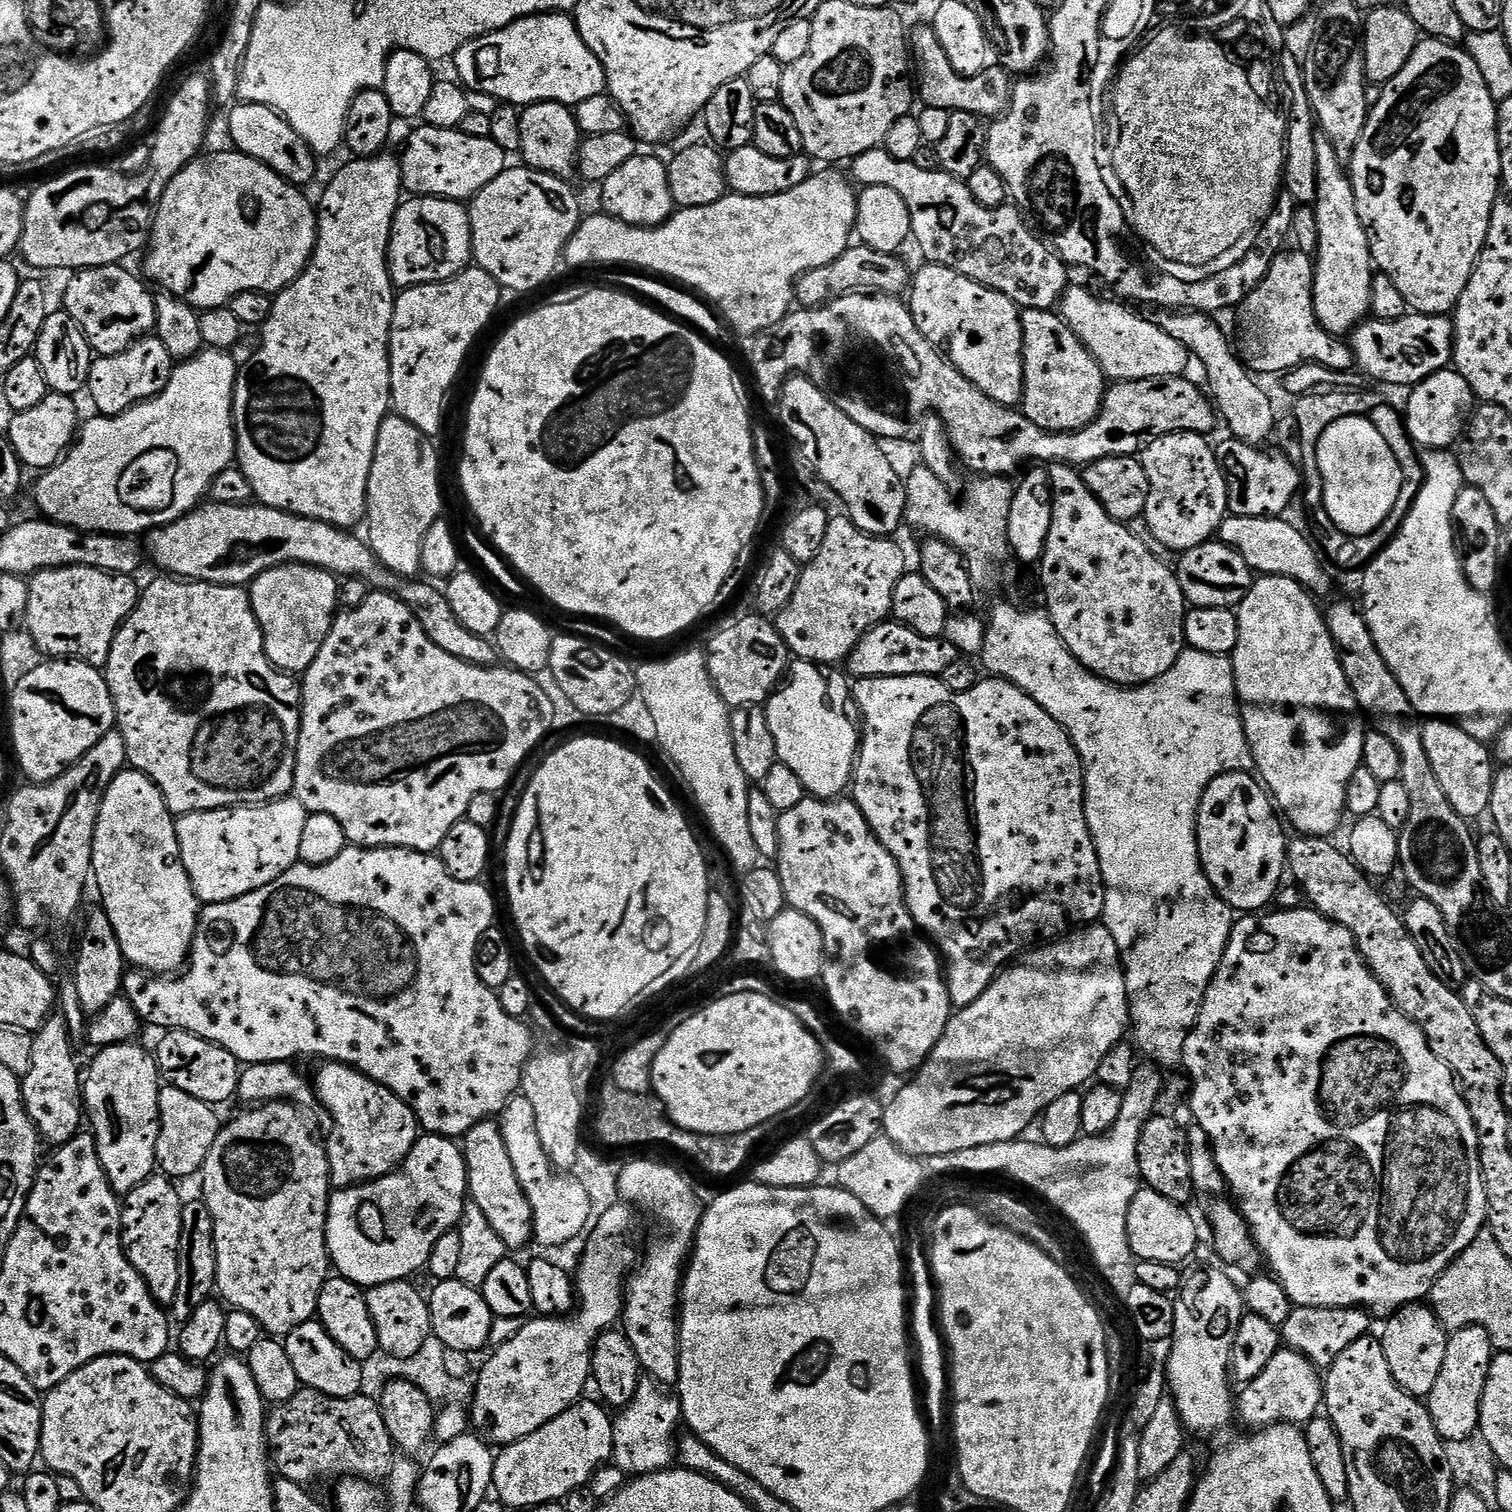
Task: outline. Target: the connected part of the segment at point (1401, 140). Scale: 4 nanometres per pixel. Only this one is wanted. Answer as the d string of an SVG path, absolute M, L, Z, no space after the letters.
M1424 38L1417 43L1410 54L1406 66L1391 80L1383 85L1384 93L1375 97L1371 105L1368 121L1360 135L1360 141L1350 154L1350 179L1354 190L1354 202L1358 210L1358 218L1368 232L1368 248L1372 251L1373 265L1384 272L1398 286L1402 298L1408 303L1413 313L1443 316L1451 313L1460 300L1462 290L1466 290L1466 282L1476 269L1476 259L1484 249L1488 237L1488 223L1492 217L1492 207L1496 194L1500 190L1500 143L1496 137L1497 101L1492 99L1490 90L1486 90L1486 82L1474 62L1463 47L1441 39Z

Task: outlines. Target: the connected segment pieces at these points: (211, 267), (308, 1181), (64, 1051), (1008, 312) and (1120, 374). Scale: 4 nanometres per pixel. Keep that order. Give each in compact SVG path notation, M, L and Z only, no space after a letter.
M235 150L228 152L212 152L201 154L188 163L176 177L166 186L162 194L160 203L156 206L156 211L152 217L150 229L150 247L147 249L148 257L144 260L144 268L148 271L147 279L153 285L161 284L163 291L169 296L176 296L179 300L184 300L187 304L197 310L207 310L209 308L222 308L227 305L234 294L243 292L266 292L275 294L288 287L302 275L308 267L309 260L312 259L312 252L316 248L316 217L317 209L303 196L301 189L297 185L283 180L277 172L267 168L262 162L250 158L246 154Z
M265 1102L238 1113L221 1127L202 1169L202 1199L210 1210L216 1251L215 1291L218 1296L220 1292L219 1299L229 1309L250 1314L272 1338L288 1336L290 1330L316 1316L320 1291L330 1278L326 1242L328 1153L292 1108L295 1107L288 1102Z
M52 1014L32 1036L34 1054L30 1054L30 1070L20 1081L26 1114L36 1125L39 1139L51 1146L70 1142L82 1125L82 1068L76 1065L66 1022L60 1014Z
M929 263L923 267L917 272L915 269L906 296L918 329L933 346L948 344L948 359L982 394L999 404L1019 405L1024 395L1021 309L1002 293L958 274L953 268Z
M1069 286L1064 289L1058 305L1059 315L1063 316L1070 330L1074 330L1076 337L1088 347L1109 381L1166 378L1182 376L1189 371L1190 354L1182 346L1182 342L1170 338L1166 330L1156 325L1155 319L1143 320L1138 313L1128 309L1131 307L1115 303L1099 300L1084 288Z

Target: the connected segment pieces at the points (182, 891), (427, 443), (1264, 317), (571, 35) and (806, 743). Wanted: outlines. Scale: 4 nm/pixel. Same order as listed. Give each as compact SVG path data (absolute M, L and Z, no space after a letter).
M125 770L119 772L117 776L108 784L108 789L104 792L104 797L100 803L100 813L96 819L96 829L92 839L92 870L94 884L100 887L100 900L104 913L110 918L110 926L114 926L114 934L118 934L118 946L122 946L122 954L129 965L141 968L148 974L176 974L185 967L188 953L192 951L192 939L196 936L196 922L200 919L201 902L194 894L190 878L180 861L180 851L178 850L178 838L176 837L176 822L174 813L168 809L158 786L148 776L143 776L135 770Z
M389 414L380 424L374 462L370 466L366 543L389 572L405 578L415 577L421 571L424 539L430 526L442 516L440 456L432 444L435 443L410 422Z
M1284 248L1273 258L1263 279L1237 307L1239 340L1236 348L1245 367L1255 375L1281 375L1300 363L1324 365L1335 372L1349 372L1355 367L1351 347L1325 331L1317 321L1312 300L1313 270L1314 262L1309 253Z
M542 12L538 16L523 16L513 24L487 32L485 36L474 38L459 48L454 57L455 79L469 92L492 95L500 104L527 106L538 102L558 102L575 106L586 102L586 98L603 96L606 92L602 62L582 42L576 21L571 15L559 12Z
M797 659L782 686L766 701L777 761L790 766L790 770L798 774L798 782L802 782L805 793L818 800L839 797L843 793L840 791L849 787L858 755L858 728L848 717L850 680L843 671L836 671L840 670Z

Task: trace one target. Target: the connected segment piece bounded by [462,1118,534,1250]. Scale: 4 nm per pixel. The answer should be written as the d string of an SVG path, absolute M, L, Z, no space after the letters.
M489 1118L475 1124L462 1137L462 1151L471 1203L476 1204L482 1214L486 1214L490 1226L494 1226L494 1234L502 1238L508 1249L516 1250L524 1243L529 1243L532 1240L534 1206L514 1174L514 1164L510 1162L510 1154L506 1154L506 1142L502 1142L499 1123Z

